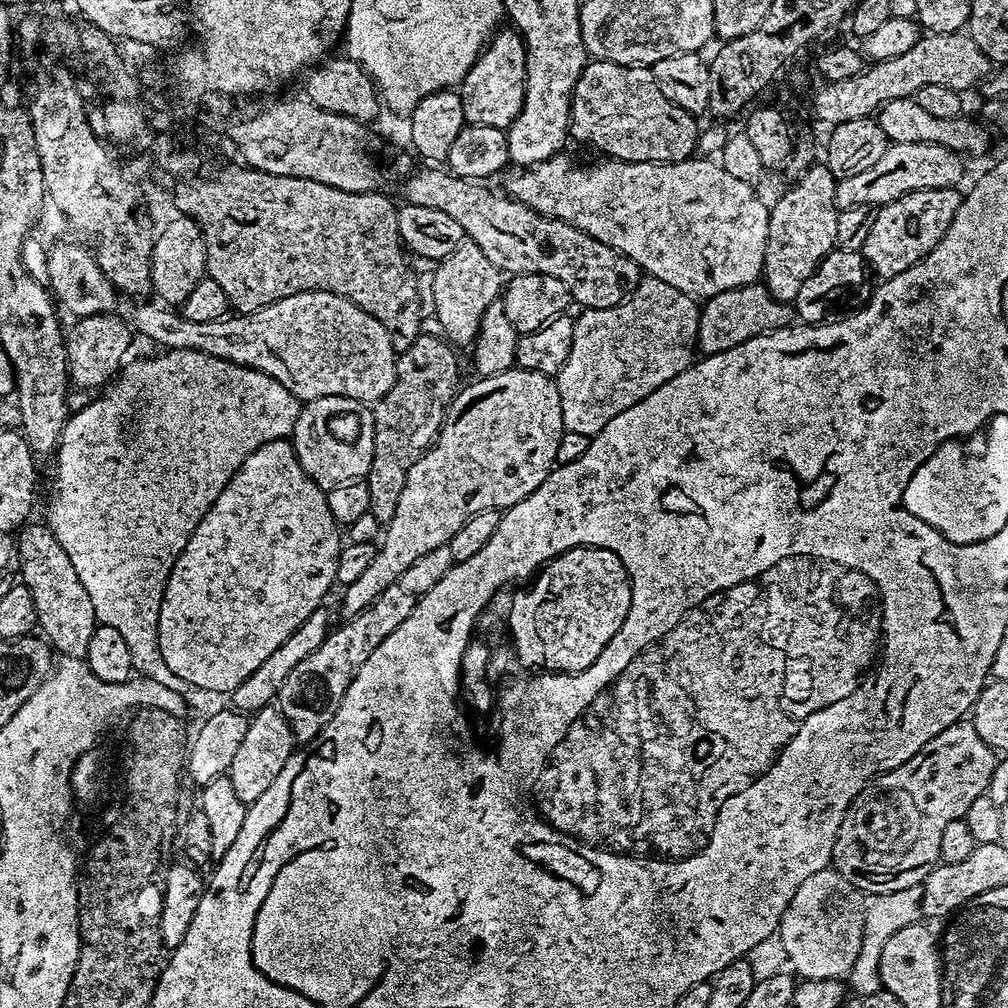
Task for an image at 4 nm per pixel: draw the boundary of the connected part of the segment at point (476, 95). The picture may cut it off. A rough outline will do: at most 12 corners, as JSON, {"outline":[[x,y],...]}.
{"outline":[[497,31],[458,85],[467,123],[508,129],[526,90],[524,37]]}

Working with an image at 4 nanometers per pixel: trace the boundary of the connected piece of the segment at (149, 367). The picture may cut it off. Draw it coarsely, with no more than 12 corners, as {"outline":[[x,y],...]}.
{"outline":[[129,359],[55,449],[46,524],[102,624],[170,570],[282,382]]}

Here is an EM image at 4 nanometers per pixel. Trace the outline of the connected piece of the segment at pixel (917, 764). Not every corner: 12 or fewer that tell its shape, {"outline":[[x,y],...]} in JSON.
{"outline":[[967,719],[869,780],[831,867],[864,894],[919,885],[989,791]]}

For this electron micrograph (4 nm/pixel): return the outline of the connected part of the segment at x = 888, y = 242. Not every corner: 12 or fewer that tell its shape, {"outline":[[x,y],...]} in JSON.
{"outline":[[956,188],[914,190],[875,209],[865,265],[896,276],[936,249]]}

